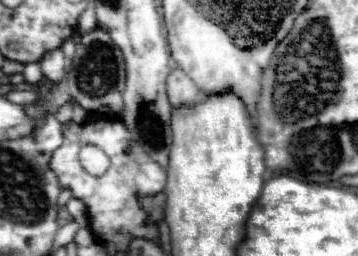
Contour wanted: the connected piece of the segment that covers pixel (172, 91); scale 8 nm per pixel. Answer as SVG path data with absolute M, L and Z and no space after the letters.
M174 68L170 72L166 84L168 84L168 98L170 98L172 106L176 106L176 104L194 104L196 100L200 100L198 86L180 68Z

